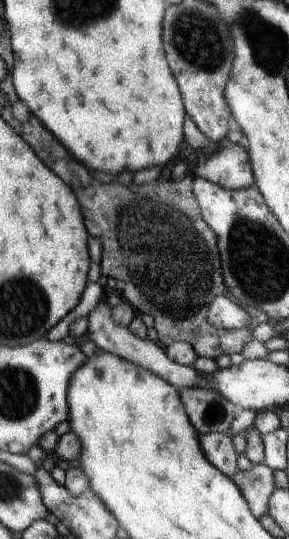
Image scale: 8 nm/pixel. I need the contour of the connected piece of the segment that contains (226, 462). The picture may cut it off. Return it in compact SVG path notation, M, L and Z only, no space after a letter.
M207 433L197 437L205 458L229 479L240 471L237 463L238 454L227 434Z

